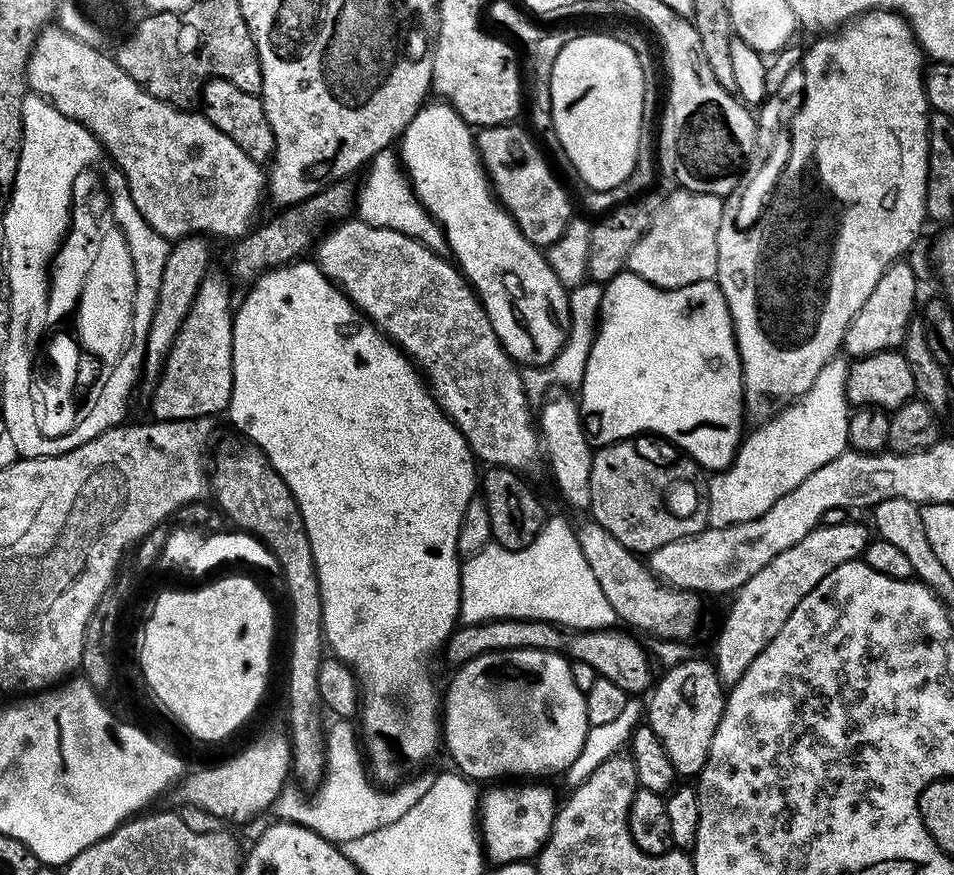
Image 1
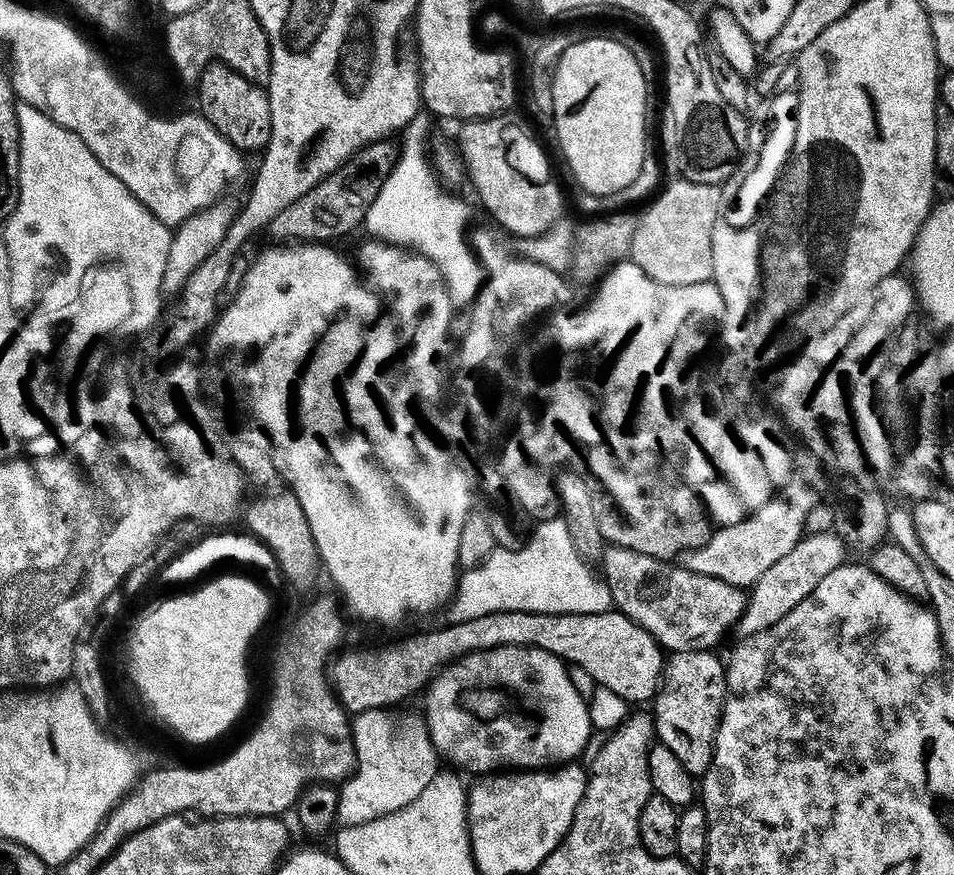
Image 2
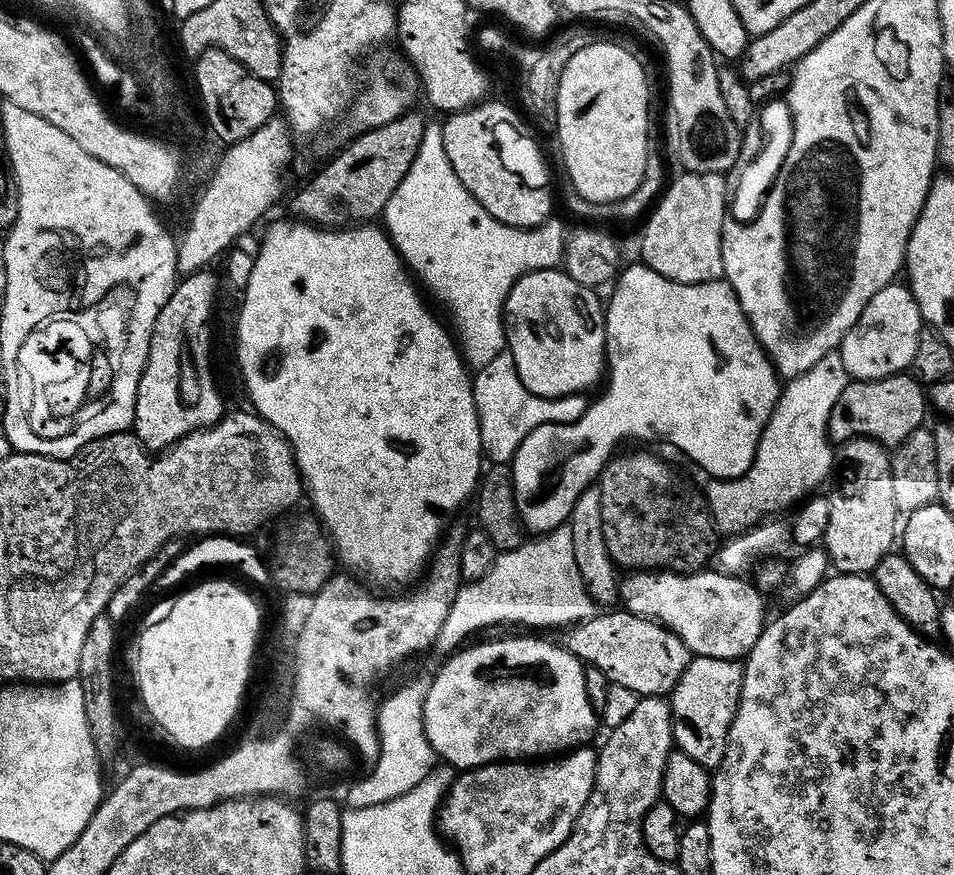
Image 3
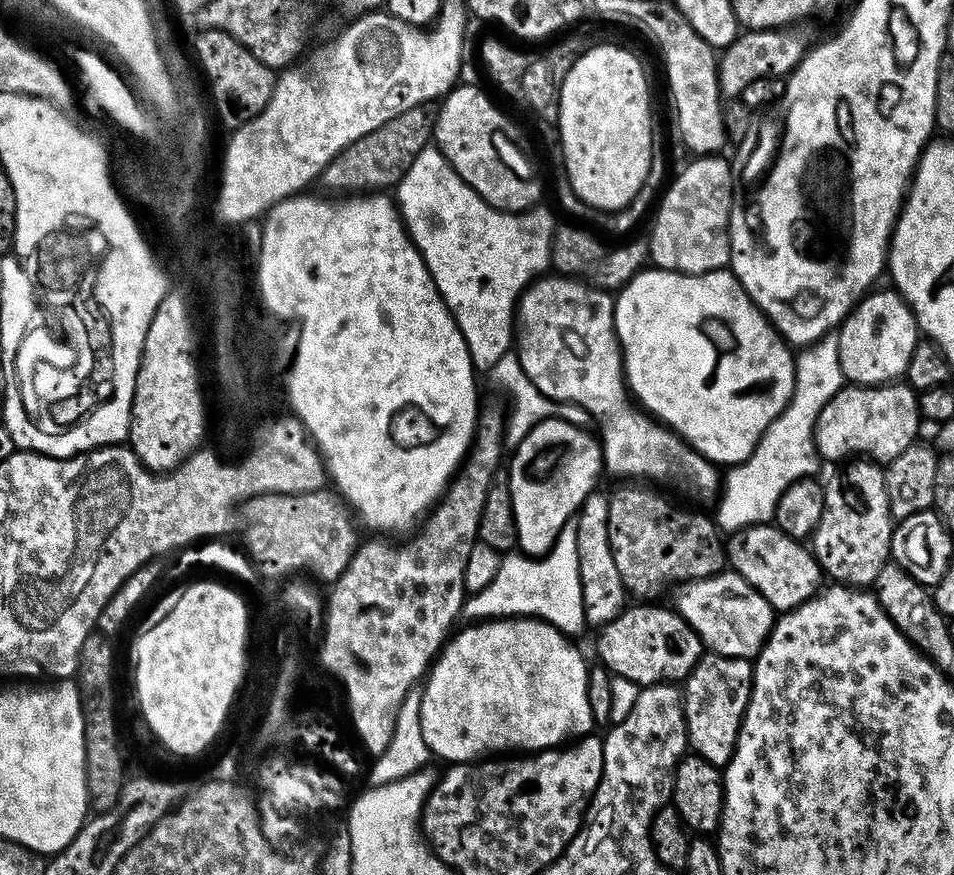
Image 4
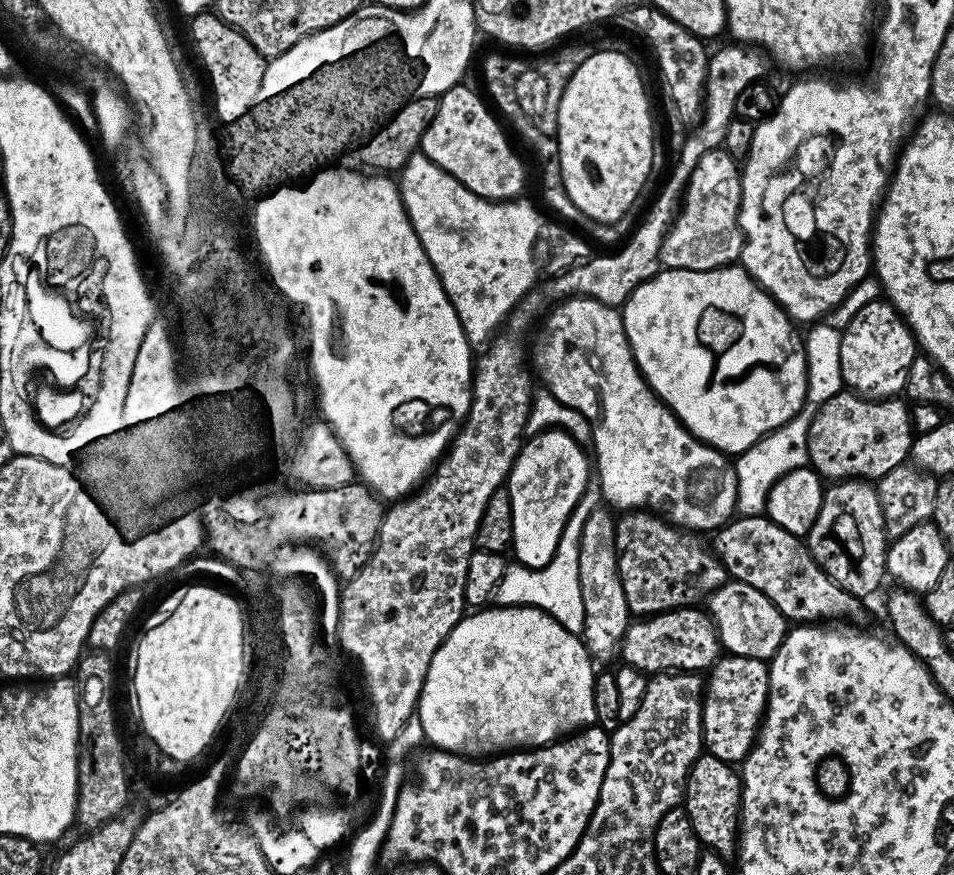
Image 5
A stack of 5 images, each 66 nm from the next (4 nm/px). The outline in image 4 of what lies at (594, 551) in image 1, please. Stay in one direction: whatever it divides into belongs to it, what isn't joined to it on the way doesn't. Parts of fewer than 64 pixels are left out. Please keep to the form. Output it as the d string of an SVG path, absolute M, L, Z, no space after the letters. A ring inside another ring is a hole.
M725 570L717 576L690 580L675 589L675 611L696 633L701 645L718 656L737 656L743 660L754 658L764 649L774 623L774 610L746 578Z

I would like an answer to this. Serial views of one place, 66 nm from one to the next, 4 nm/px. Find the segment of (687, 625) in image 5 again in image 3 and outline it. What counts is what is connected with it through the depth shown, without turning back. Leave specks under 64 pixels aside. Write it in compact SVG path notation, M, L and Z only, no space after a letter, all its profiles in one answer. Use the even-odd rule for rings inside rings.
M604 610L589 620L571 625L563 633L563 647L585 665L598 666L598 670L606 674L609 684L624 686L637 697L667 697L678 678L682 678L690 659L682 638L644 616L623 610L612 611L616 610Z

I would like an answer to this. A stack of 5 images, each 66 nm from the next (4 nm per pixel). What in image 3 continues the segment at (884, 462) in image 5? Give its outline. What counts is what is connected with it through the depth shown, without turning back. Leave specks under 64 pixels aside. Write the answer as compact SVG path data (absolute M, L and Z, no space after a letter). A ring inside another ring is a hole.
M915 375L887 376L881 380L852 380L838 394L834 410L828 419L828 438L832 442L847 442L858 436L877 440L885 446L903 442L915 428L925 423L926 388Z

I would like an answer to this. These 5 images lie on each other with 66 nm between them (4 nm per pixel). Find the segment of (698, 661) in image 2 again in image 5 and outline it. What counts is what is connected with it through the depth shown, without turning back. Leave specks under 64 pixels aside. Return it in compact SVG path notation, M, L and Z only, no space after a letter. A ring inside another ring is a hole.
M731 654L721 655L707 673L700 706L703 747L707 755L722 758L733 766L739 765L758 739L760 726L766 715L764 703L767 696L768 664L765 661Z

